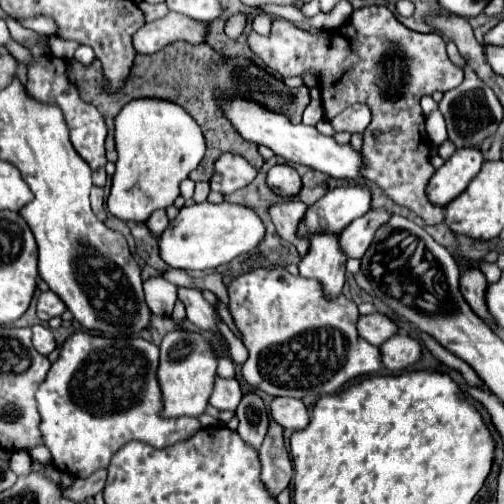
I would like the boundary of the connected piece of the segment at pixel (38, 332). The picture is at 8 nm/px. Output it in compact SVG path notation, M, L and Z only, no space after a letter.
M39 324L33 326L33 346L35 346L43 356L49 356L49 354L57 348L51 330L45 328L45 326L39 326Z

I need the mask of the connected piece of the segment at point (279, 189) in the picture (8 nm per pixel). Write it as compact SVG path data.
M273 166L267 174L267 184L279 196L297 196L301 190L301 176L291 166Z

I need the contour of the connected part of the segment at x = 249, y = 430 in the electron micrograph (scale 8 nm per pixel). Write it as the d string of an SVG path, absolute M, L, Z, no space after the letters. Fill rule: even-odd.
M251 392L241 400L237 408L237 416L239 416L237 432L241 440L251 448L259 450L269 426L269 412L265 402L255 392Z

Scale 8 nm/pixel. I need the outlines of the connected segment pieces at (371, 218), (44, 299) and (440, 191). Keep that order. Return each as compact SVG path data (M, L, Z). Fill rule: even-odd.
M385 208L369 210L365 216L353 220L343 232L341 232L341 250L349 258L361 258L365 250L369 248L371 240L375 238L375 232L379 226L383 226L393 214L387 212Z
M49 290L49 292L43 292L39 296L39 302L37 302L37 316L39 316L39 320L49 322L51 318L61 316L63 312L65 312L65 304L55 292Z
M479 146L455 150L455 154L449 160L445 160L445 164L429 180L429 200L439 206L445 206L453 198L457 198L467 188L467 184L477 176L483 160L485 158Z

